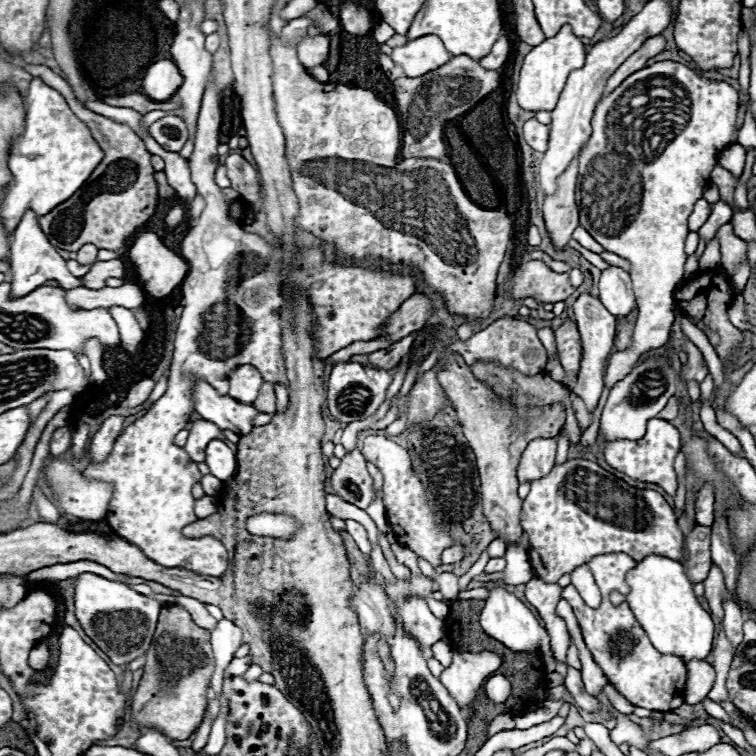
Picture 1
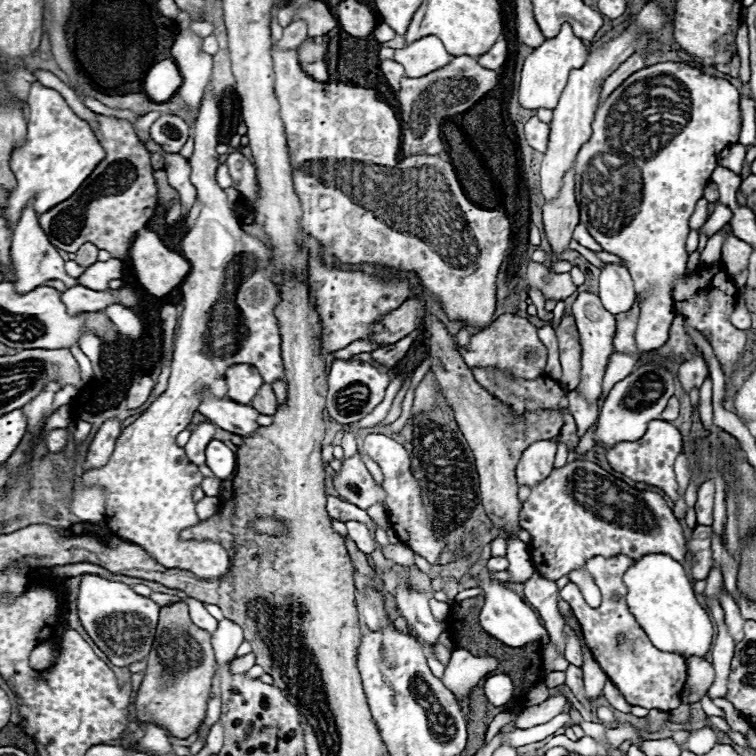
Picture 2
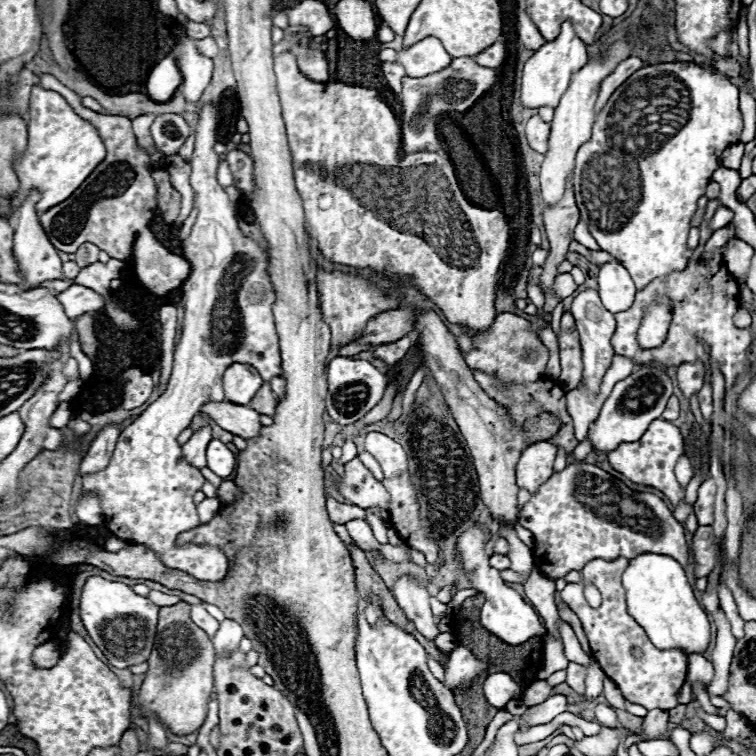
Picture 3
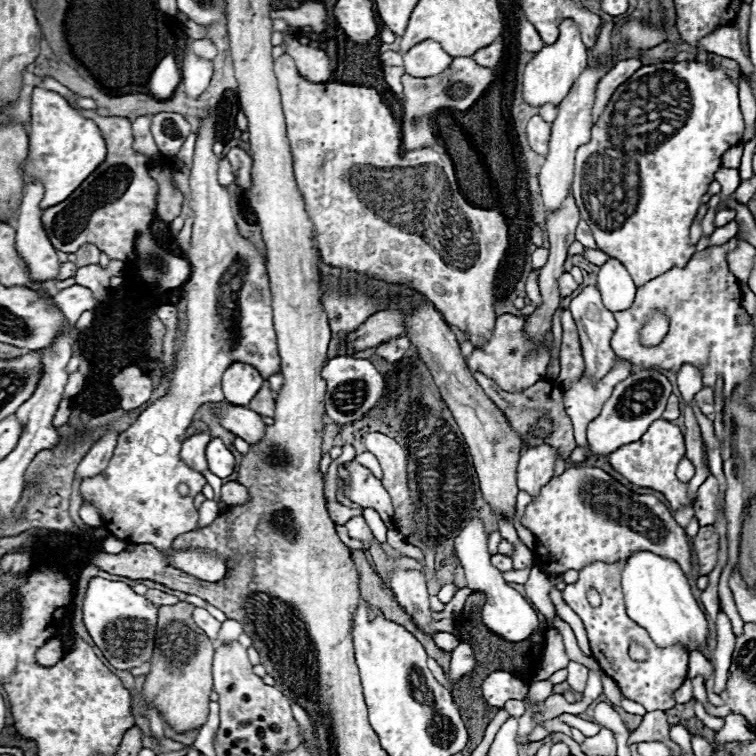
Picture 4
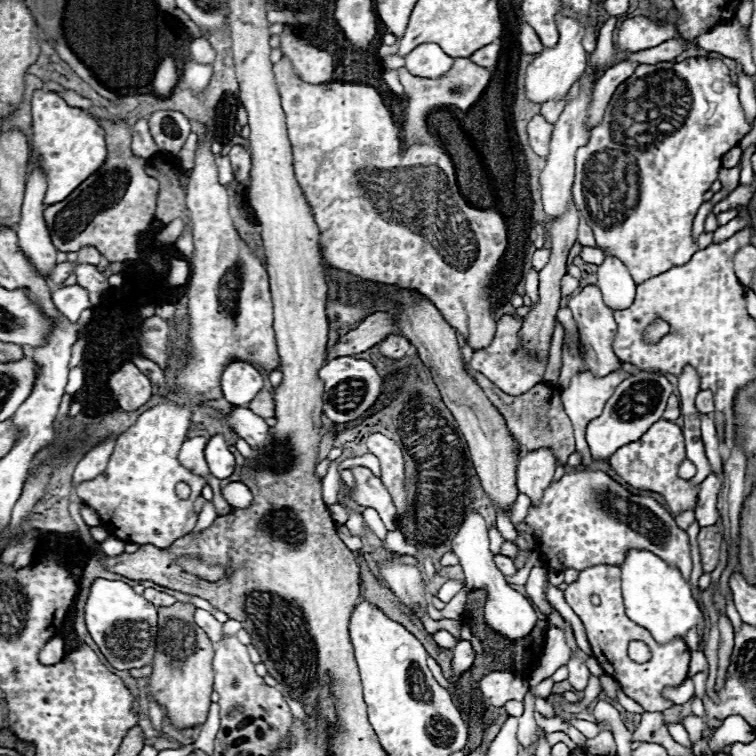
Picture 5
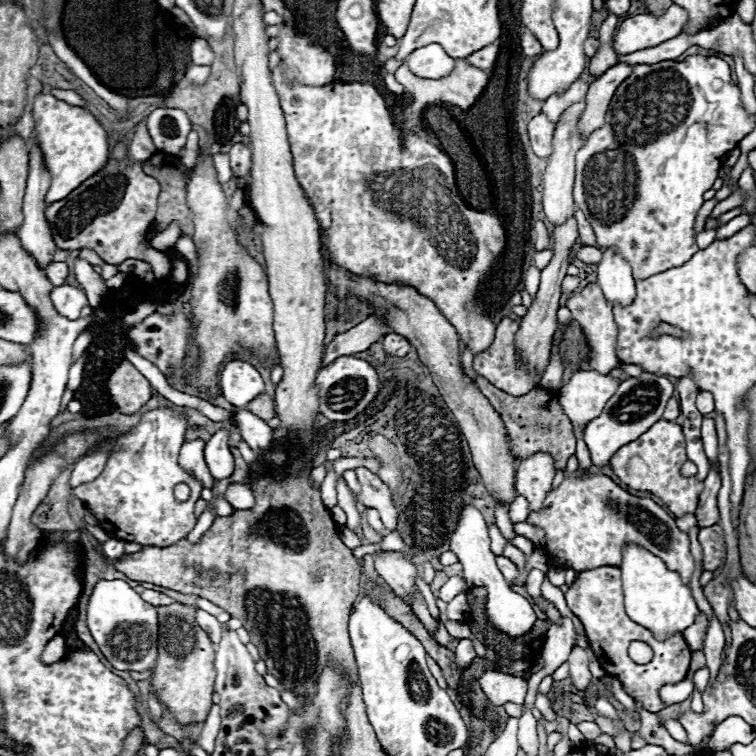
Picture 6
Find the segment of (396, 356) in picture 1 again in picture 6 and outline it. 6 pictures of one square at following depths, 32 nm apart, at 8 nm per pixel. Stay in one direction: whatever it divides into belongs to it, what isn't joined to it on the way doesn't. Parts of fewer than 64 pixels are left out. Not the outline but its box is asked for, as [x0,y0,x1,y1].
[384,332,410,356]

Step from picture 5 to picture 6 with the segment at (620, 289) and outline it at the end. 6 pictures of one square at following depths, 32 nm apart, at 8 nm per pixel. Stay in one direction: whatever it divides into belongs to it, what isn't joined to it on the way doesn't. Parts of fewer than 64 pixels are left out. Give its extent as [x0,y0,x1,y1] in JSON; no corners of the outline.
[598,248,636,304]

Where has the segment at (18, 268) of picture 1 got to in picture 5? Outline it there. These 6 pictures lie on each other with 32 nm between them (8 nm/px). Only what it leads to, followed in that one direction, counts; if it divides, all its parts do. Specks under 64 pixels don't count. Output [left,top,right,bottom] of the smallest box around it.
[18,160,56,276]

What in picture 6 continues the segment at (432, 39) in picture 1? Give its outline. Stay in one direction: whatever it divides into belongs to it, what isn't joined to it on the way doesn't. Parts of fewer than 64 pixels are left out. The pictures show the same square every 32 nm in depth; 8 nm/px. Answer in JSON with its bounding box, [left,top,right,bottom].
[406,44,456,80]

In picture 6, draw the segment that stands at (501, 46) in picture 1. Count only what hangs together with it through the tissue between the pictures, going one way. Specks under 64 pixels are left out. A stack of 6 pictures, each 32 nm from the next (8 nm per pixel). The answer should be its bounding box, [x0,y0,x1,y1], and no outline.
[464,44,500,70]

